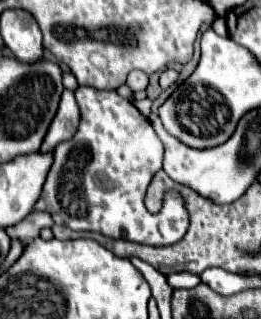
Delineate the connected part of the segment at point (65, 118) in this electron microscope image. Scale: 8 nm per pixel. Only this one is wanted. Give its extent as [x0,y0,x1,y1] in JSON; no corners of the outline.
[40,89,80,153]

